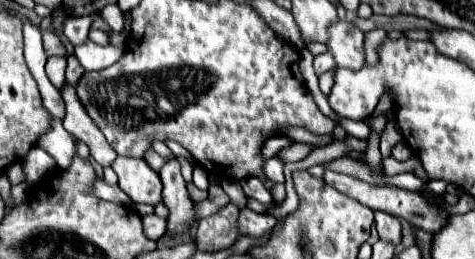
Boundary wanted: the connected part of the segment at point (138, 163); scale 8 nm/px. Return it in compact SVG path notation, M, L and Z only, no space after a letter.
M117 157L113 161L113 171L117 173L117 185L123 193L131 197L133 203L161 203L161 179L143 159Z

